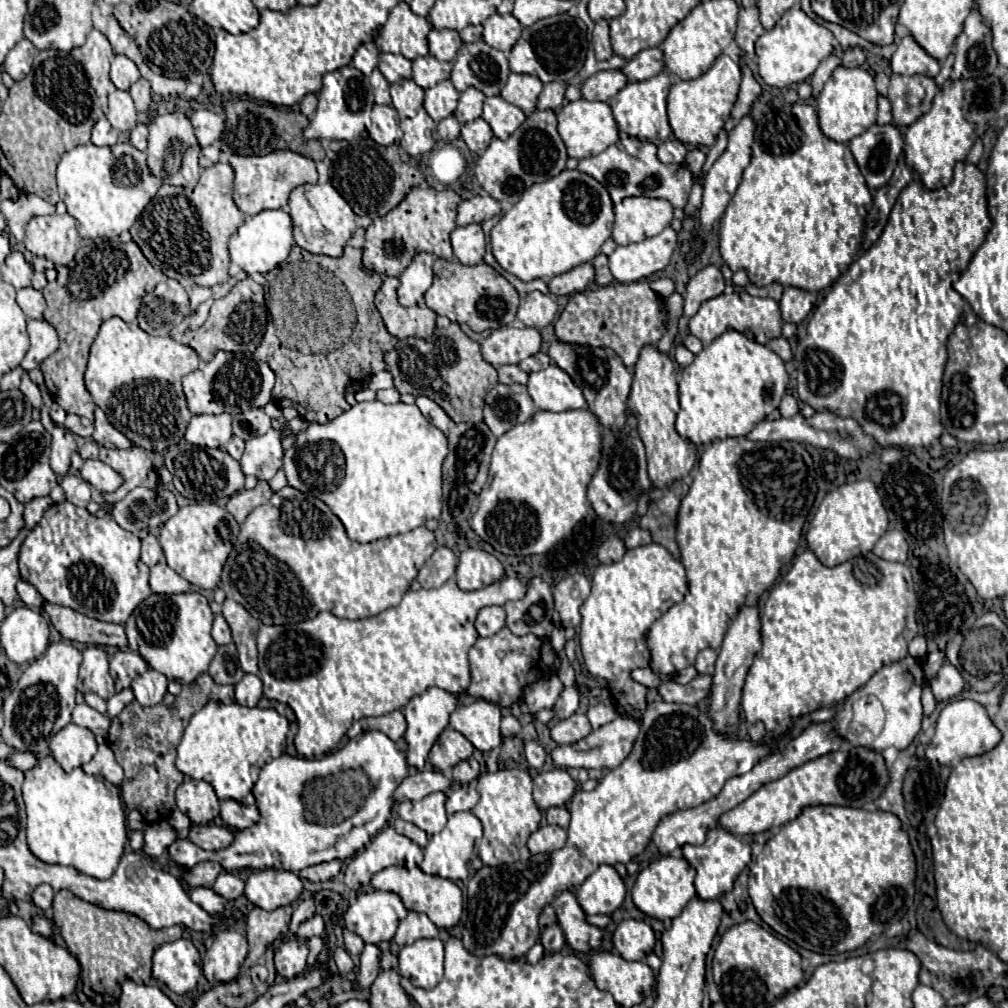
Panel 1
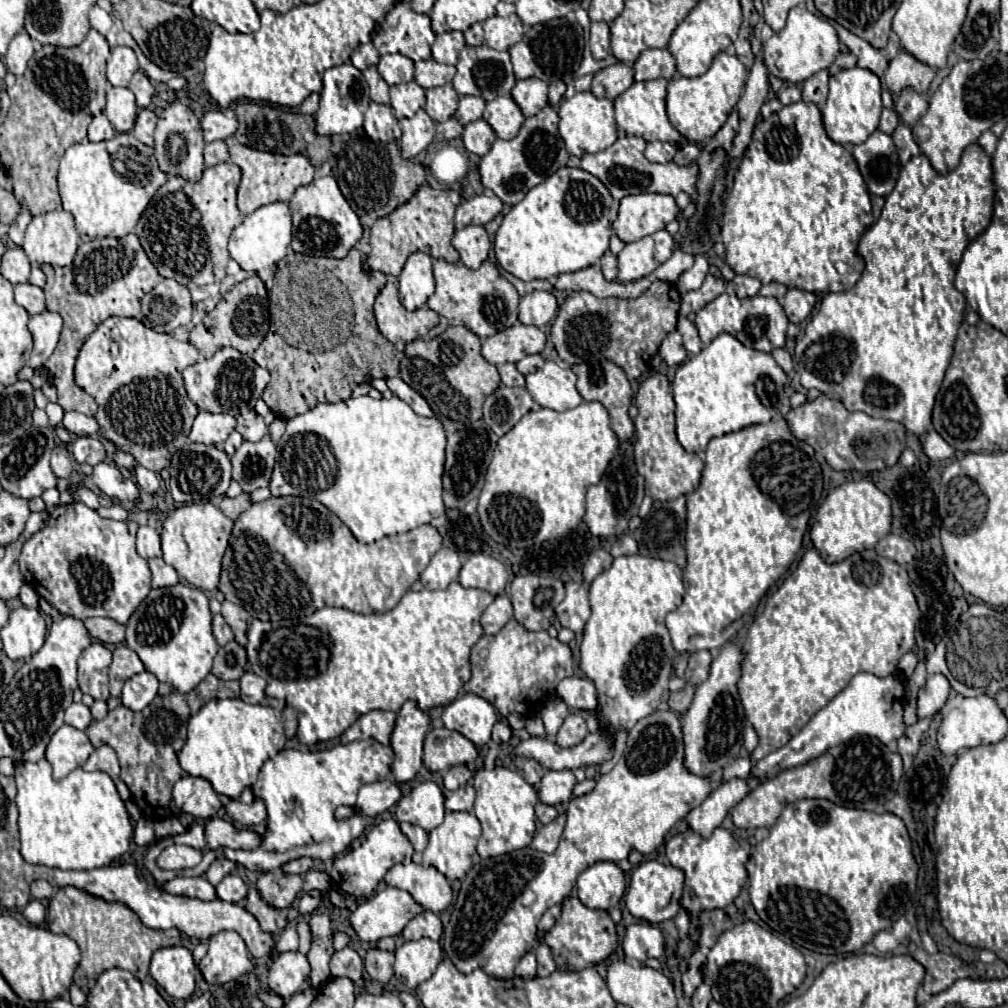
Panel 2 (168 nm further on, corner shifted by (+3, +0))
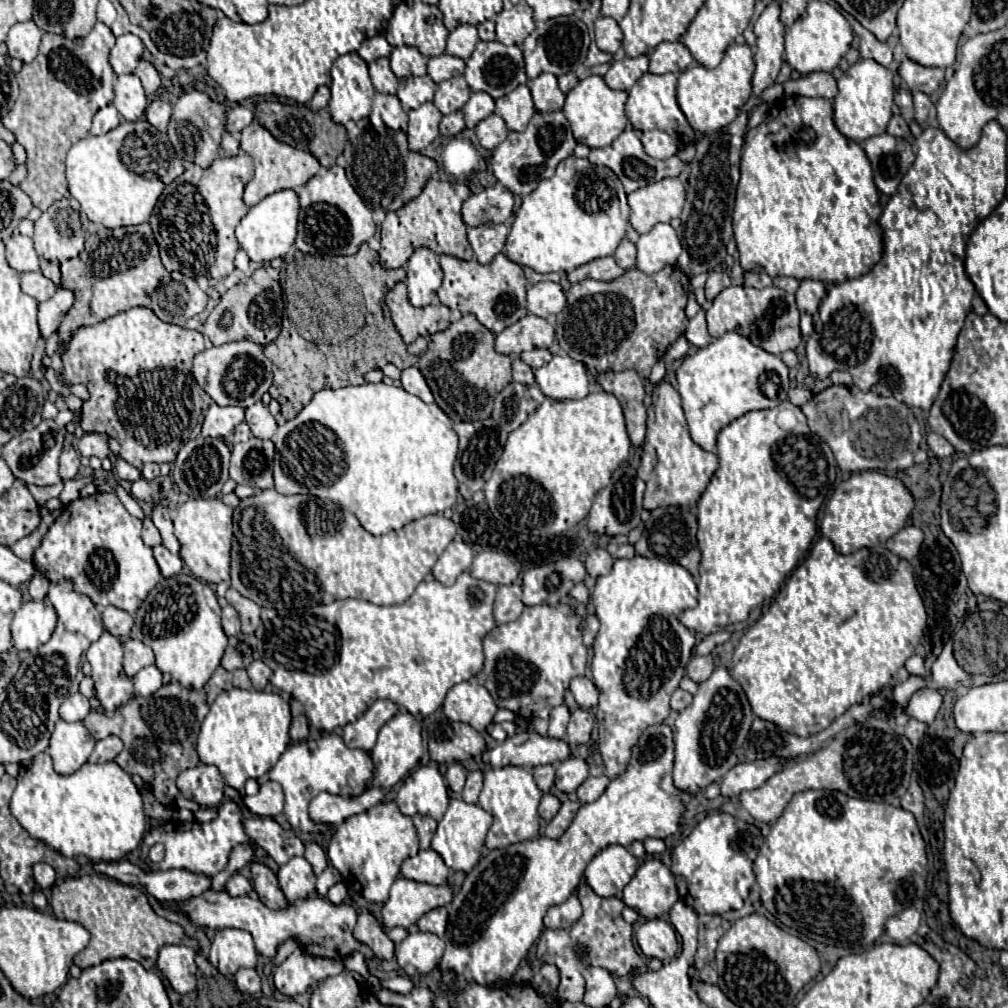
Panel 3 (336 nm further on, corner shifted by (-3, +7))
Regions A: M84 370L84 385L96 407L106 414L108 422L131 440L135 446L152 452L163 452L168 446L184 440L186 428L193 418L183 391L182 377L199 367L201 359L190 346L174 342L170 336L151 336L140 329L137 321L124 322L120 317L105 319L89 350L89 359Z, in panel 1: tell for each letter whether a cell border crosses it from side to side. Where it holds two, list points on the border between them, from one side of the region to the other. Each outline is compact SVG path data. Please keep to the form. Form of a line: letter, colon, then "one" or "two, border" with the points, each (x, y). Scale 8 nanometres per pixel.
A: one

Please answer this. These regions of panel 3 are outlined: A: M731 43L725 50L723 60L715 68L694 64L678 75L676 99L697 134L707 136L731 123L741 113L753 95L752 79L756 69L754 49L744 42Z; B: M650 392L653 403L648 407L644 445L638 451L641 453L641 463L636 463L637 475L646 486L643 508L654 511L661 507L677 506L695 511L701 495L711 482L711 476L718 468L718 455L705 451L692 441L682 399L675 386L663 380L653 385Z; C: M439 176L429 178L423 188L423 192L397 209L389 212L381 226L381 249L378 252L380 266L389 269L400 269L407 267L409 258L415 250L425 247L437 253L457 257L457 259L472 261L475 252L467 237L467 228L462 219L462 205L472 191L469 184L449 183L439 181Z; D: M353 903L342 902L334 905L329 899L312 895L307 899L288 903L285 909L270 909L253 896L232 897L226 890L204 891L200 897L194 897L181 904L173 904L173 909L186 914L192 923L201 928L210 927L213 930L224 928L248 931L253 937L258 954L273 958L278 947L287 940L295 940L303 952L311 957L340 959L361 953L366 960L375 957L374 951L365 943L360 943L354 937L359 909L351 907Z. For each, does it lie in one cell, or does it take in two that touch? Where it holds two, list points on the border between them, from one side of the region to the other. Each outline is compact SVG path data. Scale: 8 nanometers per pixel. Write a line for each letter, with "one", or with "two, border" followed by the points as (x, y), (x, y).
A: one
B: one
C: one
D: one

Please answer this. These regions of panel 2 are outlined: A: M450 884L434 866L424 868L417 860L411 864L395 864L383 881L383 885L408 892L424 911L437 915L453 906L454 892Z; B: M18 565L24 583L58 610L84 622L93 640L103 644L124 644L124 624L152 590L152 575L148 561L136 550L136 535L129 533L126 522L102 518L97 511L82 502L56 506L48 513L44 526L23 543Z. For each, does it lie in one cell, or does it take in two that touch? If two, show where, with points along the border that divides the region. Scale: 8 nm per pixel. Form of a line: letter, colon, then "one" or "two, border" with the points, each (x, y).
A: one
B: two, border (82, 621), (85, 617), (104, 616), (110, 617), (123, 625)

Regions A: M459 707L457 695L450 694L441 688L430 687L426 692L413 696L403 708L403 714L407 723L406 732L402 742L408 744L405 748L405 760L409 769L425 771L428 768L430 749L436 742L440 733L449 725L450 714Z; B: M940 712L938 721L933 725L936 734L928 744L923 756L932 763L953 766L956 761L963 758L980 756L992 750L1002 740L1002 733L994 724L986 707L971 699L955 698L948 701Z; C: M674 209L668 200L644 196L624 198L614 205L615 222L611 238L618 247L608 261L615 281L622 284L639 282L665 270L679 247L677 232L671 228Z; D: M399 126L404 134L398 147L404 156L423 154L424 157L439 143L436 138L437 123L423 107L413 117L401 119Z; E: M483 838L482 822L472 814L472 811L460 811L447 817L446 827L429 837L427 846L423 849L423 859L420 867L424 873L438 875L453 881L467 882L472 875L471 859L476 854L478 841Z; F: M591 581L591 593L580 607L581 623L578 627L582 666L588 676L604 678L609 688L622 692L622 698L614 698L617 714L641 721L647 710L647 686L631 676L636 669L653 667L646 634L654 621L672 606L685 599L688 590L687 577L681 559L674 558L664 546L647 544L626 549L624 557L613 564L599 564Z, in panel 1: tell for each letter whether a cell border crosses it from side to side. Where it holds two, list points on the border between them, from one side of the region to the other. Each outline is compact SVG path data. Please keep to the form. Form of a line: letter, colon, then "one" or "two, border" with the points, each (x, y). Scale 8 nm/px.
A: one
B: one
C: two, border (670, 226), (668, 225), (656, 235), (618, 246)
D: one
E: one
F: one

